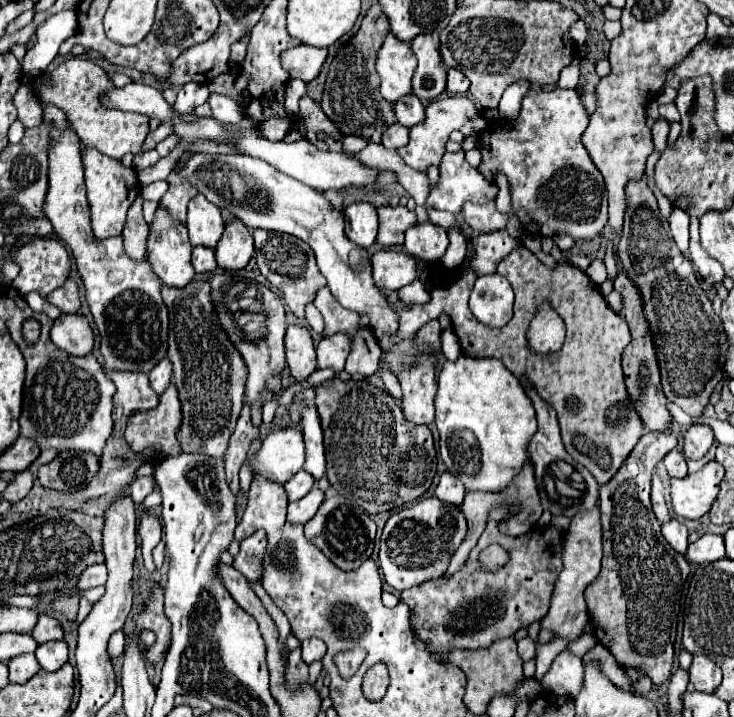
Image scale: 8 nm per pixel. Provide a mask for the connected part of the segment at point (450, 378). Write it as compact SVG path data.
M461 354L457 362L445 362L439 372L435 408L439 452L447 470L459 476L467 490L503 490L525 464L529 438L537 430L535 408L519 380L503 362Z

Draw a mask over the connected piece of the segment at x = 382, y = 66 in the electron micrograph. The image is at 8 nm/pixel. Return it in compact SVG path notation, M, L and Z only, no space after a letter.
M391 32L385 38L377 58L377 72L381 76L381 96L395 104L413 92L411 76L415 72L417 58L407 42L397 40Z

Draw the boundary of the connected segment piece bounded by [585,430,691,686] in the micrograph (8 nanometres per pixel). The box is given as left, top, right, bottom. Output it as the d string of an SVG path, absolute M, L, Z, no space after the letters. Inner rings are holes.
M675 430L645 433L625 460L625 466L617 472L617 478L599 490L603 566L599 576L585 590L585 602L597 640L611 650L619 666L639 666L655 686L663 686L671 676L679 600L691 572L689 562L663 538L649 500L651 476L677 442Z

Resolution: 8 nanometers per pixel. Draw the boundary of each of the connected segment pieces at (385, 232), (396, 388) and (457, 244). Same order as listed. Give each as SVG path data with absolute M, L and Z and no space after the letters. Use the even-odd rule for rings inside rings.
M379 206L379 236L377 242L385 248L403 244L403 234L409 226L417 224L415 212L405 206Z
M381 368L381 378L383 378L383 382L385 382L385 388L387 388L387 392L393 396L393 398L397 398L397 400L401 400L403 398L403 394L401 394L401 386L399 386L399 380L387 370L387 368Z
M451 230L449 232L449 240L451 240L451 244L449 244L445 256L437 264L443 270L453 272L453 270L457 270L463 264L463 258L465 258L465 238L457 230Z

